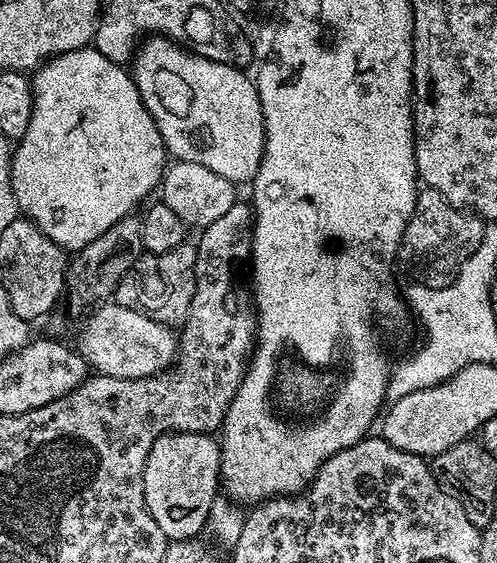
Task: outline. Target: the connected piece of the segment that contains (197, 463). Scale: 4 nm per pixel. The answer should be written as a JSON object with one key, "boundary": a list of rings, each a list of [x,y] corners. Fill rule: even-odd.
{"boundary":[[[169,431],[154,441],[150,457],[146,457],[146,505],[150,509],[150,517],[154,517],[158,529],[162,529],[170,541],[194,539],[205,530],[208,514],[218,498],[221,483],[220,445],[211,434]]]}

